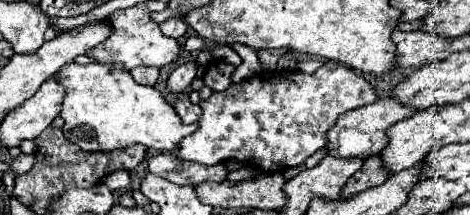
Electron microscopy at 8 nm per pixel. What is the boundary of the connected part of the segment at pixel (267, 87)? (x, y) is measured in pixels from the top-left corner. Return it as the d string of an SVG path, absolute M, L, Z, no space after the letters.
M327 60L313 74L297 70L257 74L223 92L213 92L209 100L199 104L203 108L199 130L179 142L179 158L205 166L239 160L251 170L283 172L321 150L327 142L327 130L341 114L375 100L377 94L365 78L333 60Z

